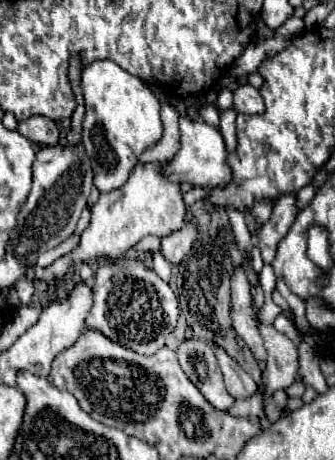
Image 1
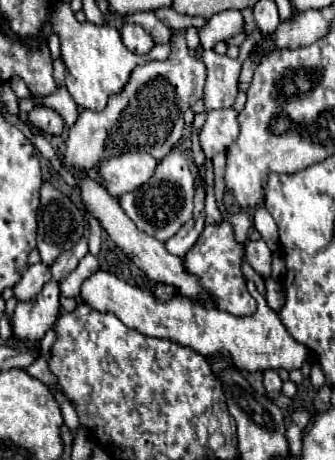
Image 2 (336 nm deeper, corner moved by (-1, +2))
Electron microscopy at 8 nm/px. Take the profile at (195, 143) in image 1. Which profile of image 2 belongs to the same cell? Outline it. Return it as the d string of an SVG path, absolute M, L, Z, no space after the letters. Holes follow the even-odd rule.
M124 153L116 159L108 159L108 163L100 165L100 175L106 183L106 189L112 197L122 197L144 185L152 175L160 161L148 153Z

